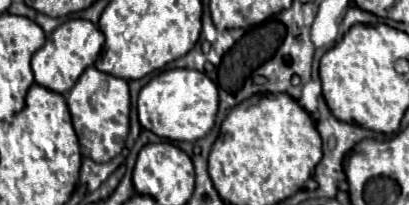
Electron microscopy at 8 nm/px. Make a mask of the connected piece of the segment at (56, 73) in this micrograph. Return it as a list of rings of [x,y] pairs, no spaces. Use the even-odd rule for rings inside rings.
[[[73,18],[73,20],[63,22],[45,42],[45,46],[33,54],[31,68],[35,74],[35,82],[53,92],[65,94],[77,82],[77,78],[83,74],[83,70],[95,62],[95,58],[103,46],[103,40],[105,40],[103,32],[91,20]]]

